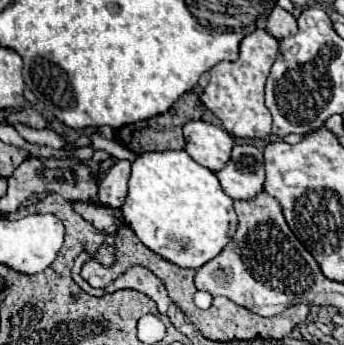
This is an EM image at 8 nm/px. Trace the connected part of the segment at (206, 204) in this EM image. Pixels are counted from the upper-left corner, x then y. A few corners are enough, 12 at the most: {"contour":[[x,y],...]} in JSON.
{"contour":[[184,150],[132,162],[120,208],[144,246],[200,268],[234,200]]}

